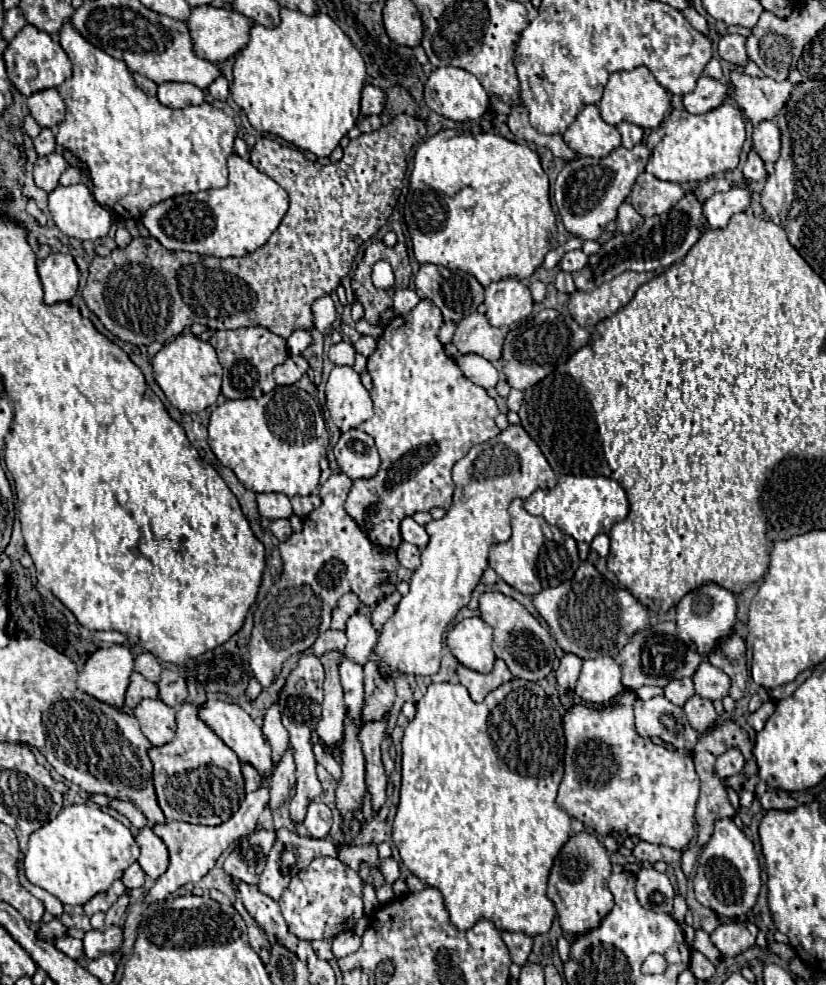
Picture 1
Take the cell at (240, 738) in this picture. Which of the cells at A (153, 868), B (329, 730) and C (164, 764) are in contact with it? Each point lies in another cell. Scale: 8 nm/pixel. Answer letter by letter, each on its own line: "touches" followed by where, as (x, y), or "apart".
A: apart
B: apart
C: touches (217, 735)

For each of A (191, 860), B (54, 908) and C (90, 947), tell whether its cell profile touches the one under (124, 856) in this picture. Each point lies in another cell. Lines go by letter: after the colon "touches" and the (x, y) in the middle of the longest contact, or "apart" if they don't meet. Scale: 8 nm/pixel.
A: apart
B: touches (36, 885)
C: apart

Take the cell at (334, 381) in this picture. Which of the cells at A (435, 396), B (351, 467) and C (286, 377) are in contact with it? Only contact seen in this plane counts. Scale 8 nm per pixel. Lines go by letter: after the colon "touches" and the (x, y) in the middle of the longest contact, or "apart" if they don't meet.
A: touches (372, 408)
B: touches (350, 429)
C: apart

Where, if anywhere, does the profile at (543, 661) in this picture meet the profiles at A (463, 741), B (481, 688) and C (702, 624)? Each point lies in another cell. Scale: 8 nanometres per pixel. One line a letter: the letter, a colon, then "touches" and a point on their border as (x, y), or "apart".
A: touches (525, 679)
B: touches (506, 666)
C: apart

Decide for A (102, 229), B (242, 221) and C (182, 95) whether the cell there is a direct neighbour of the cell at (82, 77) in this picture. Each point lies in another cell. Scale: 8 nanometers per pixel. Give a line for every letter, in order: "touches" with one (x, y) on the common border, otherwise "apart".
A: touches (97, 201)
B: touches (196, 191)
C: touches (177, 108)

